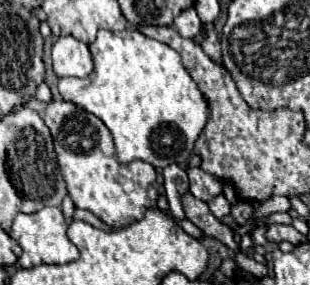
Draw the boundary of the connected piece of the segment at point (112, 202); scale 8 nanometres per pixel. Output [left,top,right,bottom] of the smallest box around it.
[43,100,159,228]

